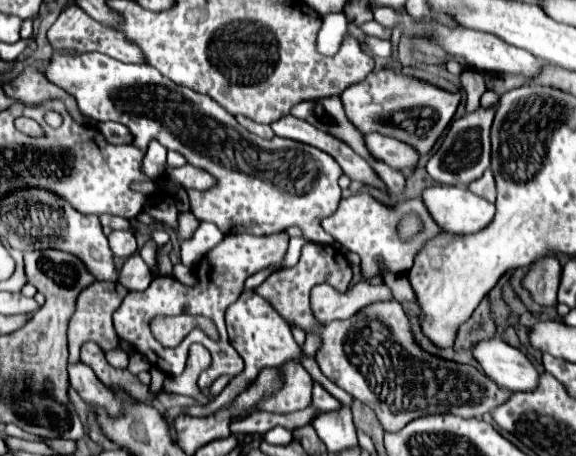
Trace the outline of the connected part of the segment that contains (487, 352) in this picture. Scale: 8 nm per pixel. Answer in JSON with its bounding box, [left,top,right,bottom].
[474,339,540,393]

